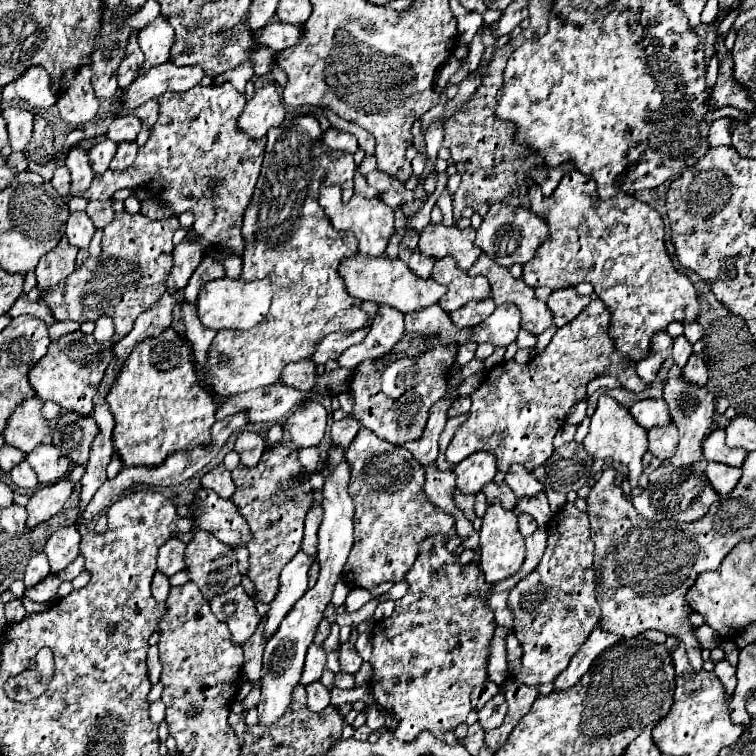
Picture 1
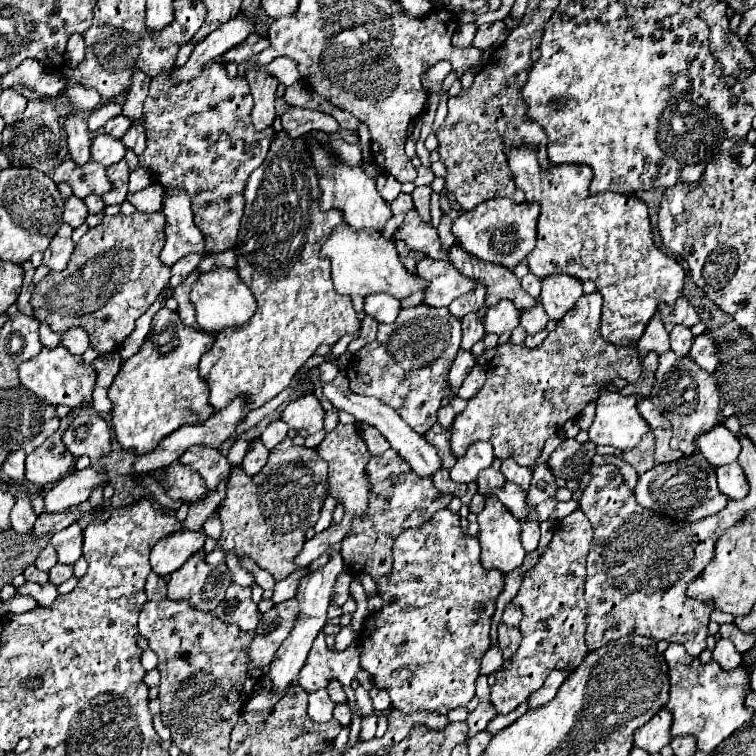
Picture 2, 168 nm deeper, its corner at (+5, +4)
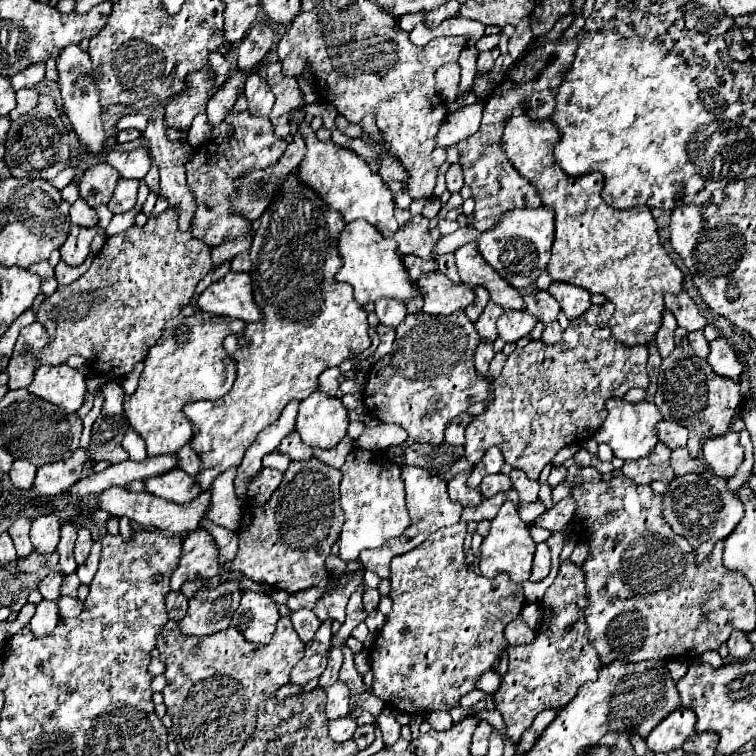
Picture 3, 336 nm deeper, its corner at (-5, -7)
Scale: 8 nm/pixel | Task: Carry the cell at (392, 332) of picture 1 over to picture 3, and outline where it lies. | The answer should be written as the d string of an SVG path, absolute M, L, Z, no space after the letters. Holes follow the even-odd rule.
M378 299L376 315L380 323L388 327L398 327L398 323L406 317L406 305L396 299Z

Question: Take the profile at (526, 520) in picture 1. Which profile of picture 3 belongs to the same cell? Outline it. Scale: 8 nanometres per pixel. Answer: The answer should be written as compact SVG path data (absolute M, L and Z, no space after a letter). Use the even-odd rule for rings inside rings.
M540 543L536 547L536 555L534 555L534 569L530 575L530 581L538 583L542 579L546 579L550 573L550 549L546 543Z

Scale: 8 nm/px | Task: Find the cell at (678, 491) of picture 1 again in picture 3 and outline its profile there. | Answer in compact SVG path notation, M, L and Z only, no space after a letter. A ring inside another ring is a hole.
M706 471L702 475L674 477L670 481L670 489L664 493L664 517L674 533L688 539L698 563L702 563L710 555L714 543L726 539L734 531L742 515L742 501L726 489L726 479L712 475L712 471Z

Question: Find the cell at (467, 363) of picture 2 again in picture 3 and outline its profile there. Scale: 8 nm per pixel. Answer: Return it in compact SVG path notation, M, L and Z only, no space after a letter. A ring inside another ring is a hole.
M480 341L478 349L476 349L476 355L474 355L474 363L476 363L476 369L478 369L478 375L486 375L488 371L488 365L494 357L494 349L492 349L492 343L490 341Z

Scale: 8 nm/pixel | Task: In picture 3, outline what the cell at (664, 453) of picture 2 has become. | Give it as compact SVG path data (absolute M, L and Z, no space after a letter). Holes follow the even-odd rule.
M680 447L680 449L672 451L672 469L674 469L676 475L702 473L704 471L704 463L700 463L700 459L690 457L686 447Z

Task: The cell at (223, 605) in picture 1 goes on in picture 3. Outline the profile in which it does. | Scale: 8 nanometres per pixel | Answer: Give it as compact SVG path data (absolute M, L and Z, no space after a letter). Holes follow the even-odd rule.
M244 591L238 611L234 613L232 625L242 631L248 641L270 643L276 623L280 619L276 603L266 593Z

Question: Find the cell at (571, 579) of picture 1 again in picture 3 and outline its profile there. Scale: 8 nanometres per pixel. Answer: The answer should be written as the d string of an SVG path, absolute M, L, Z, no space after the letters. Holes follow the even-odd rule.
M572 561L562 563L558 577L540 601L542 623L538 627L538 635L532 643L514 647L514 651L508 653L510 669L494 697L494 705L504 717L510 743L516 745L520 741L522 733L530 727L538 713L544 709L566 707L586 681L596 679L602 663L594 647L588 643L588 629L584 621L586 605L588 595L582 567L574 565Z

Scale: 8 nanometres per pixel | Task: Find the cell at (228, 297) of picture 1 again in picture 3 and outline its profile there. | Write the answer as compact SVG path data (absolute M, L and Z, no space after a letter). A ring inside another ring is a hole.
M230 271L224 279L212 283L198 295L198 309L216 317L258 321L260 311L252 297L252 279L248 273Z

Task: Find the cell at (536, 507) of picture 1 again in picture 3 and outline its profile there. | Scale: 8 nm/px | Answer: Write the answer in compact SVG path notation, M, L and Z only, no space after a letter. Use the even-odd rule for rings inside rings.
M510 489L510 491L506 491L506 493L498 493L498 495L490 497L490 499L484 499L476 509L474 509L474 507L466 507L464 513L462 513L462 521L466 521L466 523L468 523L468 521L480 523L480 521L484 521L484 519L492 521L504 501L512 501L514 505L518 505L518 493L516 493L514 489Z

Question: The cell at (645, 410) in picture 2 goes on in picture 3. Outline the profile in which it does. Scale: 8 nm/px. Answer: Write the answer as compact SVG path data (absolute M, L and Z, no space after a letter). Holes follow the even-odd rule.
M660 421L658 423L658 439L668 449L684 447L686 445L686 439L688 439L688 431L682 425L674 423L674 421Z

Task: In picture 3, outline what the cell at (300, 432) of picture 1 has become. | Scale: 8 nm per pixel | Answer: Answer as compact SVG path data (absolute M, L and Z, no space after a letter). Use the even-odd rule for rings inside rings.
M316 391L300 403L296 431L306 445L332 449L342 441L346 429L348 409L342 405L340 399Z

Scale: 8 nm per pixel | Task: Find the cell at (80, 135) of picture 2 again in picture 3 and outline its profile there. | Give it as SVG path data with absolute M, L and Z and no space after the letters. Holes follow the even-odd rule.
M70 45L66 47L66 51L62 51L62 55L58 55L58 85L60 85L60 97L62 97L62 105L64 105L64 113L68 115L78 139L82 145L88 147L88 151L92 153L102 153L104 149L104 129L102 129L102 105L100 105L100 95L96 89L96 83L92 79L94 75L94 67L92 67L92 59L86 51L82 51L78 45Z

